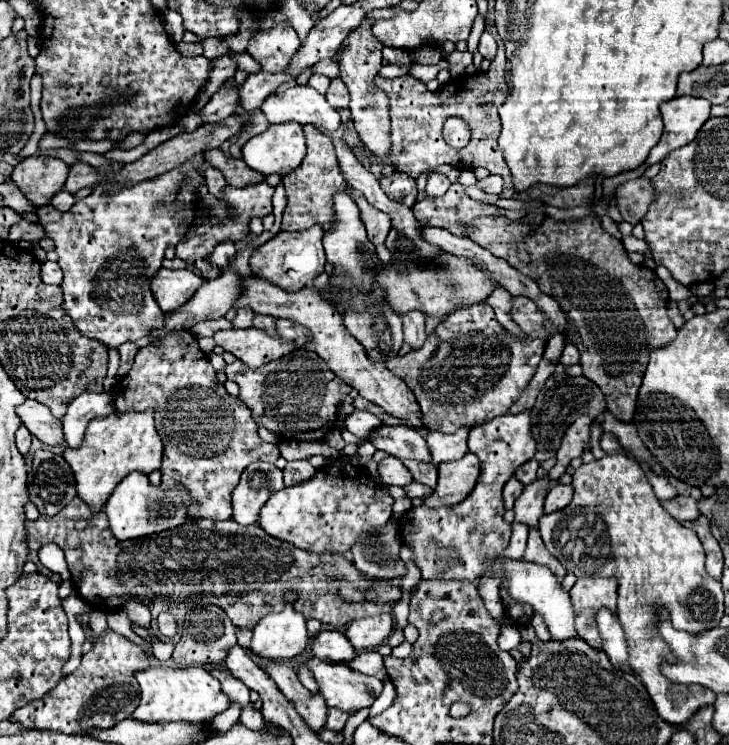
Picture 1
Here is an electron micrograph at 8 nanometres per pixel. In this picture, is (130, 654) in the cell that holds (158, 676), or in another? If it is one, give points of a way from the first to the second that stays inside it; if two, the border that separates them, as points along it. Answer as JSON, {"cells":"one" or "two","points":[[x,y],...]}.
{"cells":"two","points":[[132,716],[136,707],[140,704],[141,697],[140,686],[138,681],[136,681],[135,674],[151,666]]}

